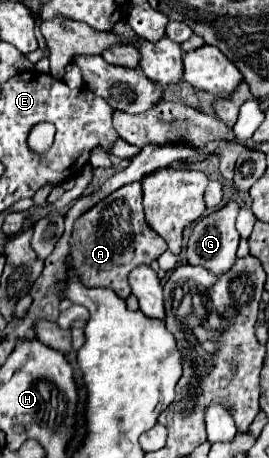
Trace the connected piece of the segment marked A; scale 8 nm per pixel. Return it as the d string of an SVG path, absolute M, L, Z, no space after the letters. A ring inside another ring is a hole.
M140 181L128 183L106 199L88 209L74 225L74 235L70 241L70 265L78 269L80 279L86 287L110 287L118 297L126 299L130 295L128 273L140 265L154 261L162 251L166 251L166 243L144 219L142 207L142 187Z

